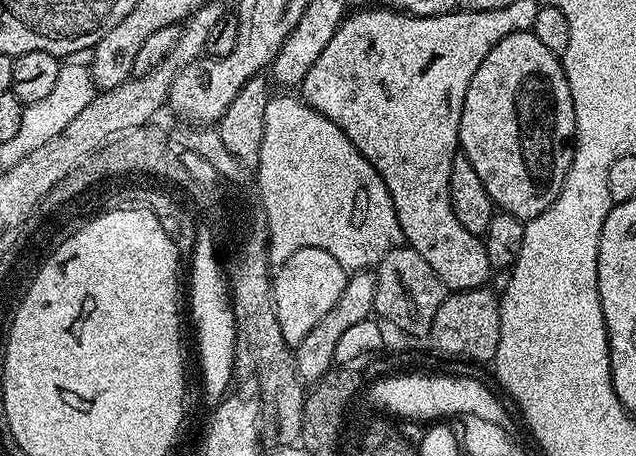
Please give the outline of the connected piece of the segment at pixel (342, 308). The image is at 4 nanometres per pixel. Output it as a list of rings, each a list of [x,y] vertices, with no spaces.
[[[355,270],[348,275],[345,290],[341,290],[341,296],[331,310],[311,330],[305,334],[301,343],[294,345],[296,374],[304,385],[316,384],[327,375],[335,364],[335,350],[337,338],[345,334],[353,322],[361,322],[372,315],[375,306],[376,277],[367,270]]]

